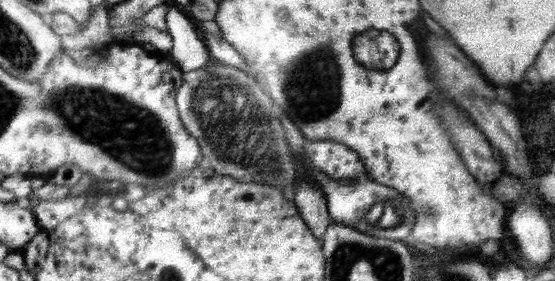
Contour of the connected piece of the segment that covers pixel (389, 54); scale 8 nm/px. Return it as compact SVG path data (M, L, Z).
M366 30L352 43L354 59L362 68L374 71L390 70L397 62L400 44L384 30Z

